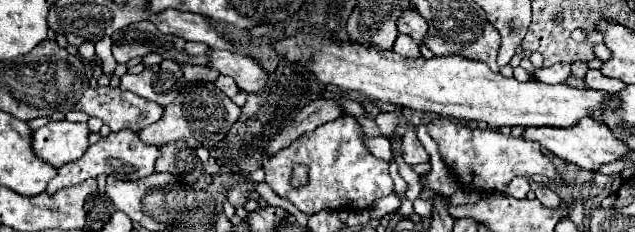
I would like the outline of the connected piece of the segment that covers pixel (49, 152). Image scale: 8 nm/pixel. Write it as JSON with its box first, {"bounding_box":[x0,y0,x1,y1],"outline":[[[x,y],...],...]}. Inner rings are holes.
{"bounding_box":[33,122,89,168],"outline":[[[49,122],[47,126],[33,132],[35,154],[49,162],[53,168],[61,168],[67,162],[81,158],[89,146],[87,124],[73,122]]]}

